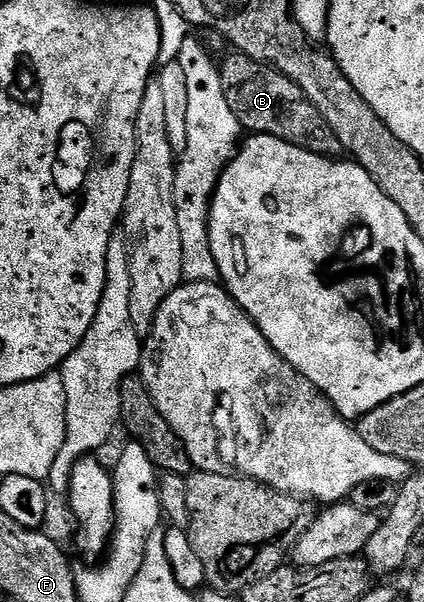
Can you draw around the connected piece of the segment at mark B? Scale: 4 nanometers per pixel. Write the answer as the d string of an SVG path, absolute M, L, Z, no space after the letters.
M231 55L225 58L224 64L222 60L219 70L222 90L226 90L226 102L230 102L230 110L234 110L241 129L285 140L319 156L336 158L341 155L342 149L334 130L330 130L326 118L318 114L298 85L267 64L259 64L248 56Z

